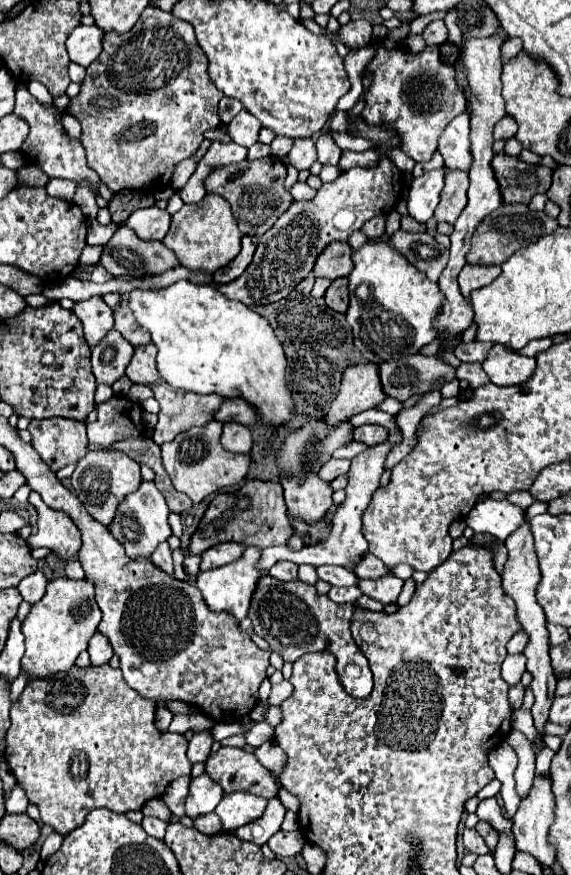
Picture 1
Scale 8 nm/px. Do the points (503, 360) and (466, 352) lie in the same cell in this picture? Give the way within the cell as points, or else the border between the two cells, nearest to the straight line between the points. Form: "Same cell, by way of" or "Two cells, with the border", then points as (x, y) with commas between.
Two cells, with the border (483, 364), (483, 361), (488, 357), (490, 348), (493, 345)

